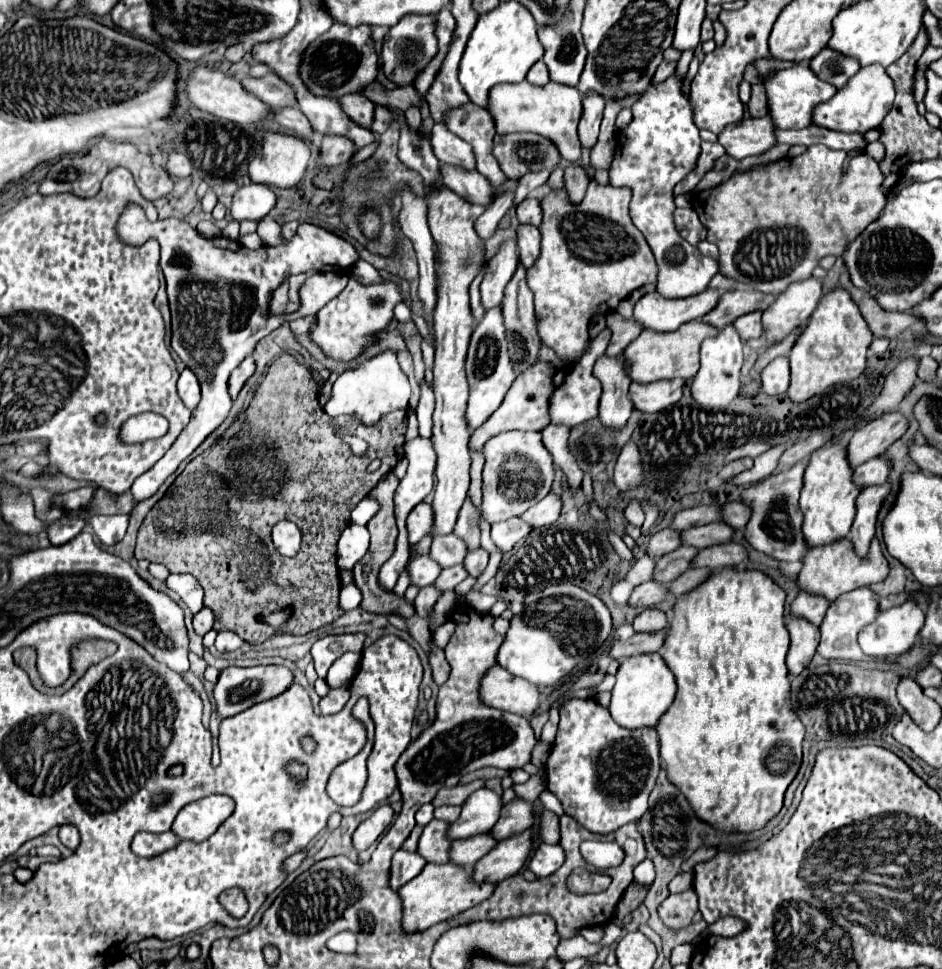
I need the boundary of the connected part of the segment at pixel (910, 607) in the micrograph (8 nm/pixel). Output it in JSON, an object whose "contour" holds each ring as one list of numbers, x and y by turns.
{"contour":[[911,600,889,608,861,630,859,646,863,654,871,658,901,656,913,648,917,634,923,628,923,620,923,610]]}

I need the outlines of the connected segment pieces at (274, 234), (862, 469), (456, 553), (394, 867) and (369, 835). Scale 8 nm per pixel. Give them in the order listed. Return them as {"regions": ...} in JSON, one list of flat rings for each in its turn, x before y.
{"regions":[[[265,216,259,222,257,234,261,236,261,240,263,240,265,246,281,246,281,244,287,244,287,240,281,234,281,224,275,222,271,216]],[[877,456,873,460,867,460,865,464,857,466,853,470,853,484,859,488,867,488,867,486,881,486,885,484,889,474,889,462,883,456]],[[449,534,449,536,433,538,429,554,441,568,449,568,461,564,467,552,465,552,465,544,455,534]],[[397,850,391,864,391,880,389,886,393,890,399,890,403,884,407,884,411,878,415,878,427,862,417,852,403,852]],[[383,804,367,820,363,820,357,826,355,834,353,834,353,846,355,846,355,850,357,852,367,850,379,838,379,834,391,824,393,814,395,814,393,808,389,804]]]}

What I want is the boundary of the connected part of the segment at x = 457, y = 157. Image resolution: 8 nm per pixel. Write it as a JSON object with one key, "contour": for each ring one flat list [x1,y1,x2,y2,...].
{"contour":[[443,124,433,126,431,144,441,164,459,166,463,170,475,170,475,156,473,156,471,146,459,140,455,134,451,134]]}

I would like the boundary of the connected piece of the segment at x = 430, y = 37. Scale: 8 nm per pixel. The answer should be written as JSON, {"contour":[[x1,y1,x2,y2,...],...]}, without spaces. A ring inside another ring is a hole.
{"contour":[[405,16,395,28,389,30,383,42,381,50,381,68,389,80,393,80,397,86,409,86,411,80,419,74,419,68,435,56,435,34,431,32,431,20,433,16]]}

